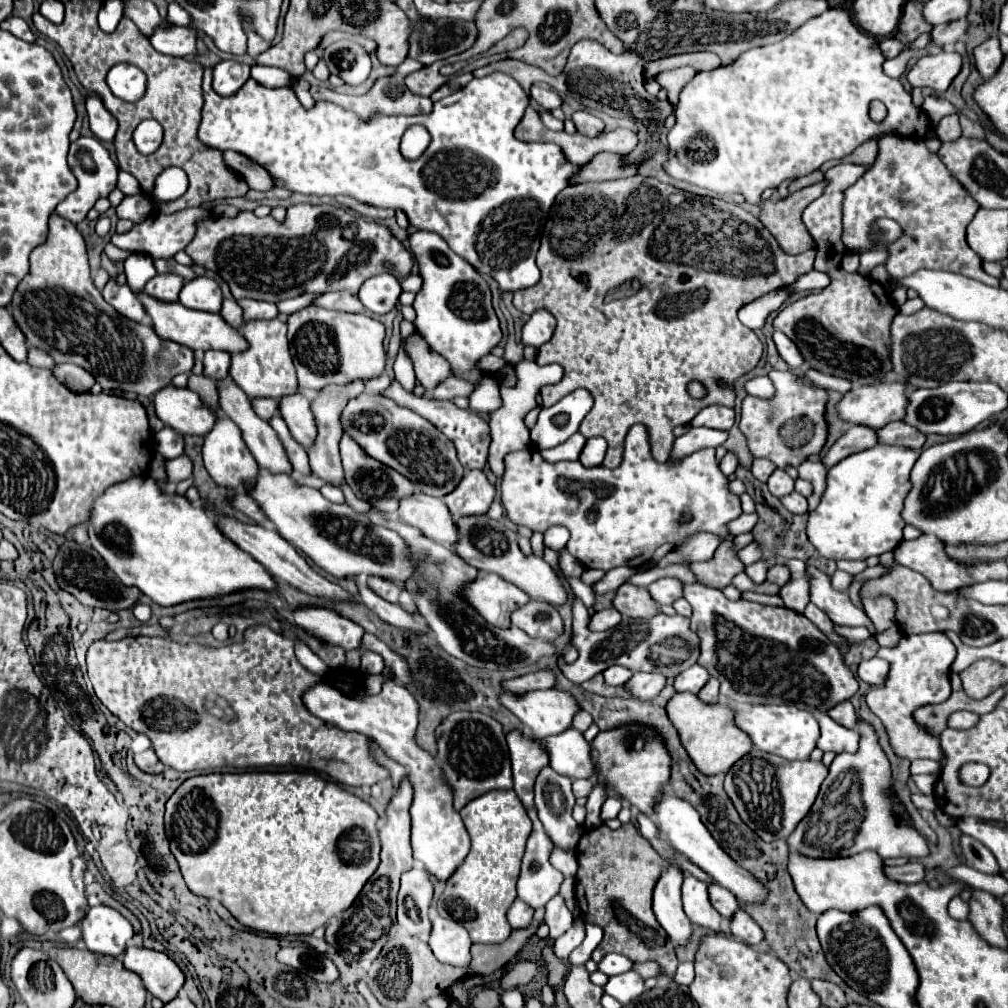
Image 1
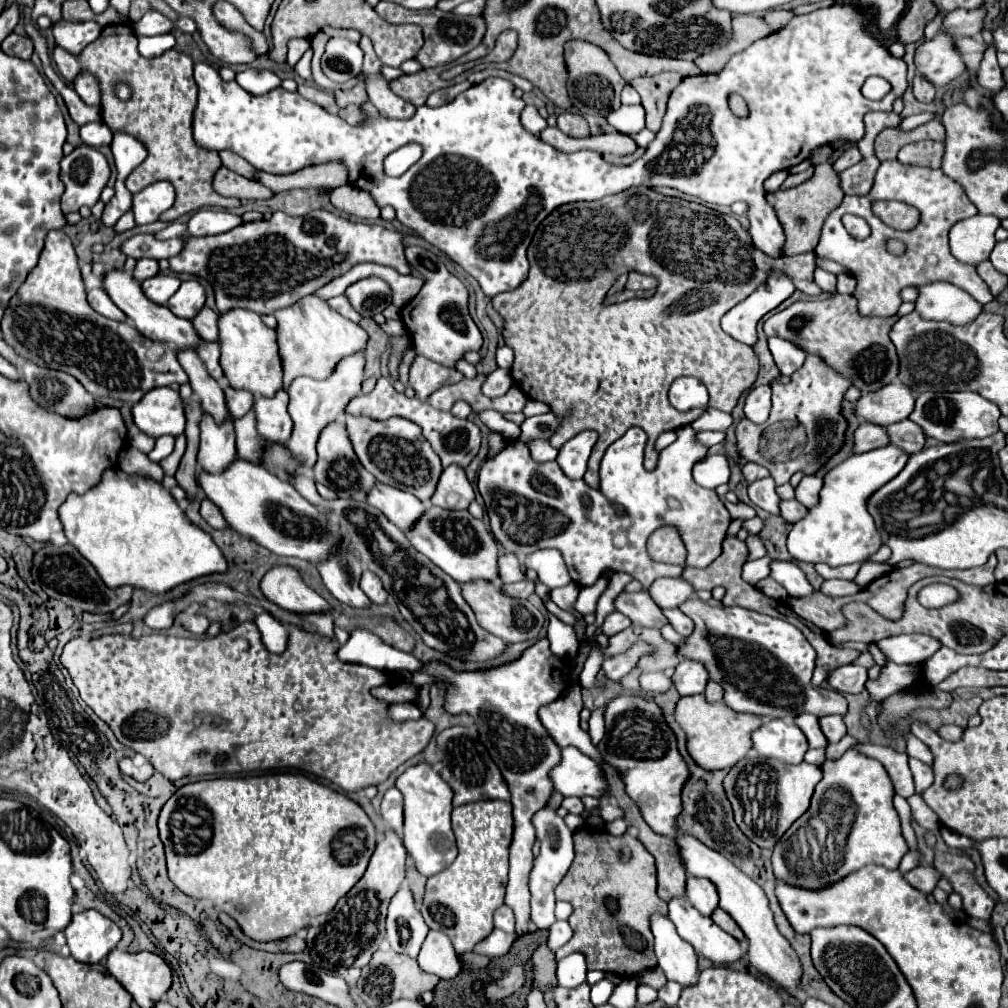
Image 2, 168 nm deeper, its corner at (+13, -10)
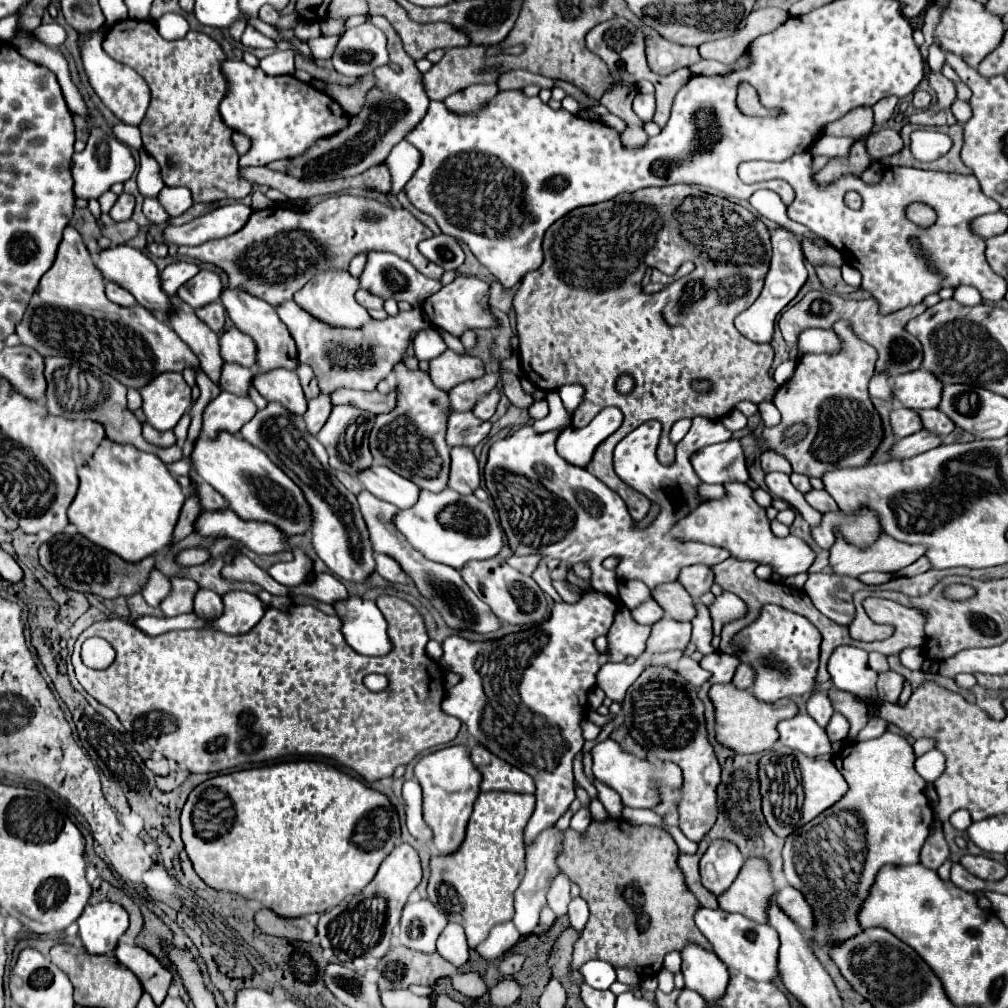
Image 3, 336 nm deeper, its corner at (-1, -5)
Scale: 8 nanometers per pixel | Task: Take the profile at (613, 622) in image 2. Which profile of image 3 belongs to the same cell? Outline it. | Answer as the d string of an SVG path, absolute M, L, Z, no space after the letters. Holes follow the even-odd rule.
M650 598L650 600L642 602L636 610L632 610L632 616L640 624L654 624L656 620L660 620L664 616L664 610L660 608L660 604L656 604L656 600Z

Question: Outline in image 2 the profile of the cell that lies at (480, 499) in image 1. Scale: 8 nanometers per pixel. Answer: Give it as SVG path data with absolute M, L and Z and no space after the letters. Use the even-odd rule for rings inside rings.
M450 465L442 471L436 493L430 503L442 509L468 509L474 501L474 489L466 479L466 473L458 465Z

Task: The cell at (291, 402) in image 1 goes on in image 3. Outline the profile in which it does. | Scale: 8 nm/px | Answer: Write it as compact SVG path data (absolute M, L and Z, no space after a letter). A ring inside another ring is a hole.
M274 368L272 372L258 372L252 384L266 400L276 400L294 414L306 412L306 398L296 372L286 368Z

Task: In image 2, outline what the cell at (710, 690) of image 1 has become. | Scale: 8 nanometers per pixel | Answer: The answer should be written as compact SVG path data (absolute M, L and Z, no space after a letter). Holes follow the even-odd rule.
M710 681L708 685L706 685L706 691L704 691L704 697L706 697L706 701L708 703L718 703L720 699L722 699L722 687L718 685L718 683L714 683L714 681Z

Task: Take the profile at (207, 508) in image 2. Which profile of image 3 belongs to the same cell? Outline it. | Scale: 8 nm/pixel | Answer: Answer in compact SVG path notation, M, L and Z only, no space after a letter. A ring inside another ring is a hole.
M198 482L196 492L198 492L198 502L202 504L204 510L222 510L222 508L226 508L226 502L224 502L222 494L218 494L214 488L210 488L210 484Z

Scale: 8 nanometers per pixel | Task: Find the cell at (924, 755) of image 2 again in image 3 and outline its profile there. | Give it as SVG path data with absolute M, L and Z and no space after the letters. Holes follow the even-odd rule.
M884 672L884 674L878 674L878 698L884 700L884 702L892 702L896 704L900 692L902 692L902 686L904 686L904 676L902 674L896 674L896 672Z

